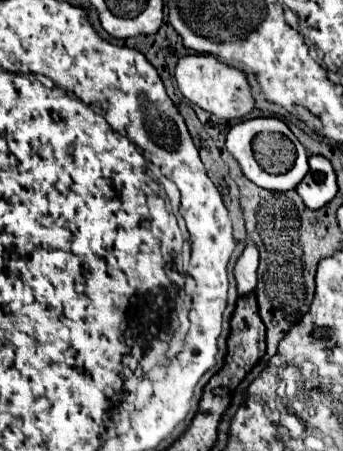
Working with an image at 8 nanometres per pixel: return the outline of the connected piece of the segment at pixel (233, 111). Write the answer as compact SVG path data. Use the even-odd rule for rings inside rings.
M186 55L176 65L178 89L186 99L222 119L240 119L254 109L254 95L244 71L218 61L212 55Z

